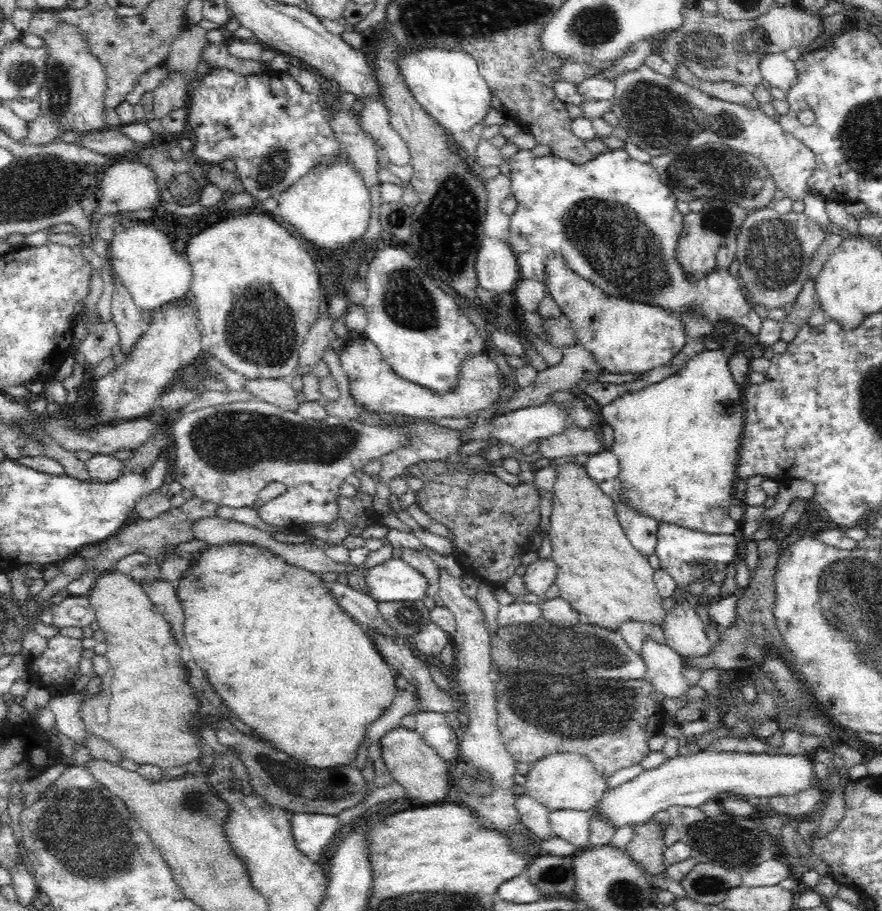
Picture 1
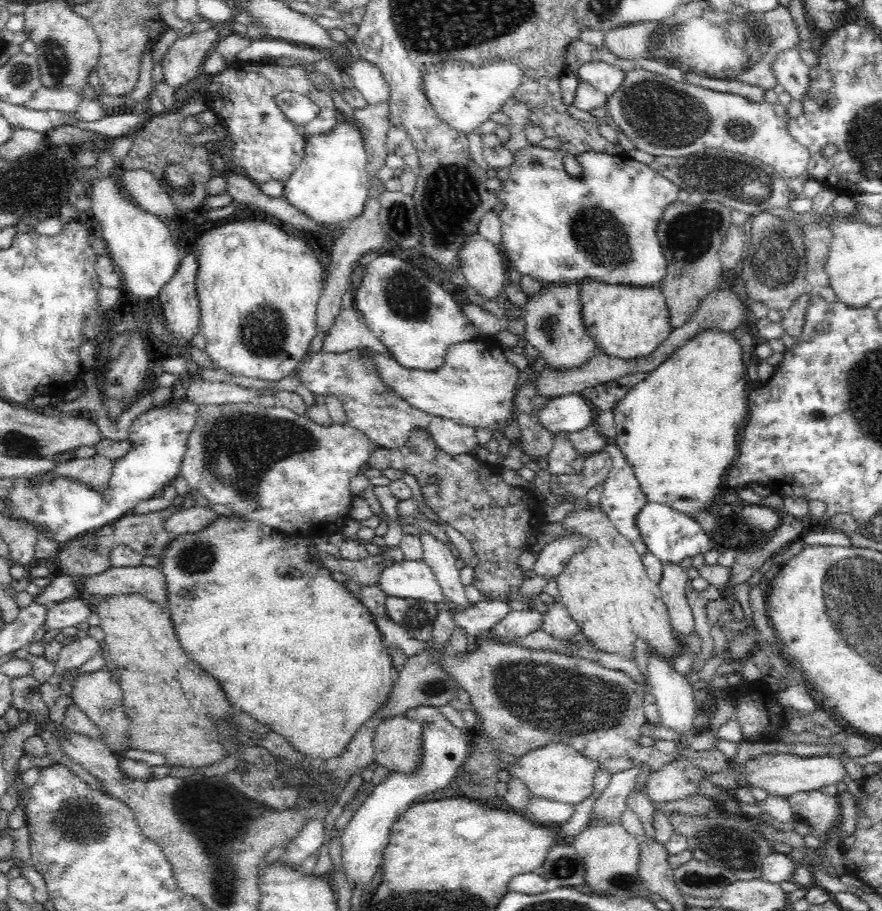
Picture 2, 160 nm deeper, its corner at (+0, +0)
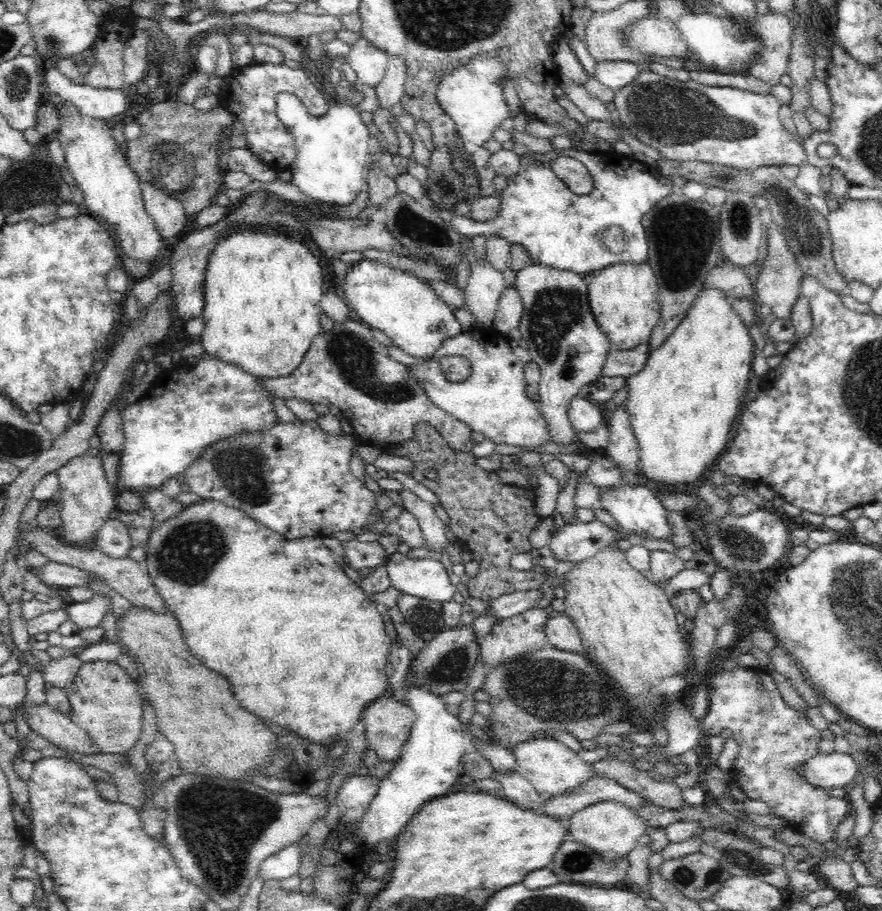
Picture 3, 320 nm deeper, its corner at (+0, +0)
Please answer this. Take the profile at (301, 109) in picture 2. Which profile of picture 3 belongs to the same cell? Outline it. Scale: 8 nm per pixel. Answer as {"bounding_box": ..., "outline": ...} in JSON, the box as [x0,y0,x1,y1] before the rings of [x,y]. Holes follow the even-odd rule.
{"bounding_box":[276,94,371,206],"outline":[[[280,94],[276,97],[276,115],[289,128],[299,148],[297,157],[289,166],[292,183],[314,201],[344,206],[352,202],[365,185],[371,147],[368,127],[357,107],[360,106],[347,100],[334,102],[321,117],[316,117],[296,95]]]}

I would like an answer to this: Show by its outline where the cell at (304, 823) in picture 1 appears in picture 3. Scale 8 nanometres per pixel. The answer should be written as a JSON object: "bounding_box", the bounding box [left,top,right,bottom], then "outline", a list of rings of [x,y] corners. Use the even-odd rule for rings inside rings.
{"bounding_box":[257,843,300,882],"outline":[[[297,843],[291,844],[261,862],[257,875],[264,882],[268,880],[284,880],[284,878],[294,876],[300,866],[300,857],[300,847]]]}

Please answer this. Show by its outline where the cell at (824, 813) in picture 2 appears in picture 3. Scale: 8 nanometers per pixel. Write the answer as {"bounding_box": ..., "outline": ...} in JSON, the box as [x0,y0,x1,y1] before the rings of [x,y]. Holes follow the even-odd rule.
{"bounding_box":[700,665,850,845],"outline":[[[736,665],[729,671],[718,672],[716,676],[712,676],[708,684],[710,684],[708,714],[700,720],[701,728],[706,736],[718,735],[724,728],[728,728],[731,730],[731,736],[737,740],[739,754],[732,763],[732,780],[738,782],[748,798],[766,802],[770,812],[785,818],[792,830],[801,832],[821,845],[835,840],[838,824],[850,813],[850,802],[847,797],[830,797],[827,790],[810,784],[798,773],[798,768],[806,760],[818,754],[818,744],[823,739],[822,731],[807,720],[807,708],[804,710],[790,708],[782,699],[772,675],[761,668]]]}

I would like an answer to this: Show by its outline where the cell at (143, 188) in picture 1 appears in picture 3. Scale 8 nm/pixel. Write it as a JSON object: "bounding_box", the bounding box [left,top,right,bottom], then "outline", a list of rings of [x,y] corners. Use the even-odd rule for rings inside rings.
{"bounding_box":[141,182,188,240],"outline":[[[141,182],[141,187],[145,209],[154,221],[158,235],[163,240],[180,235],[188,222],[182,202],[149,182]]]}

